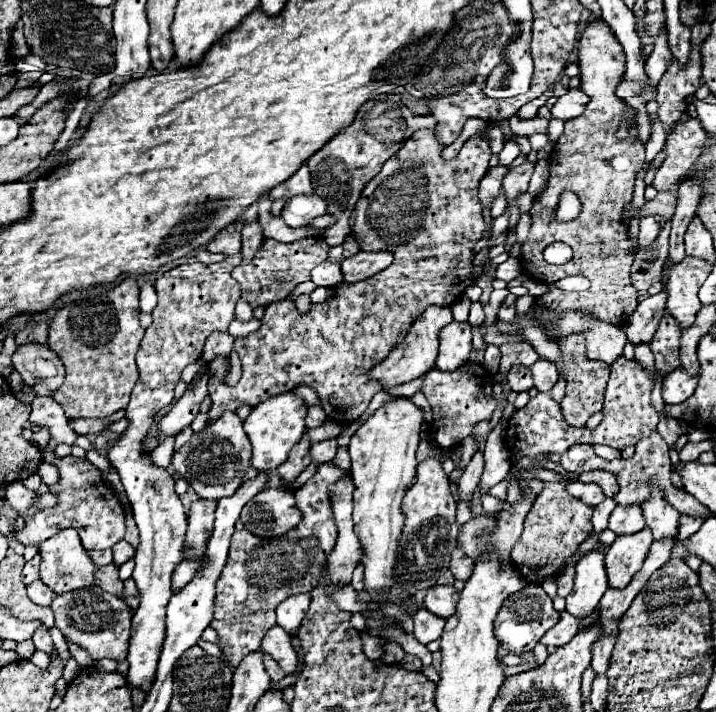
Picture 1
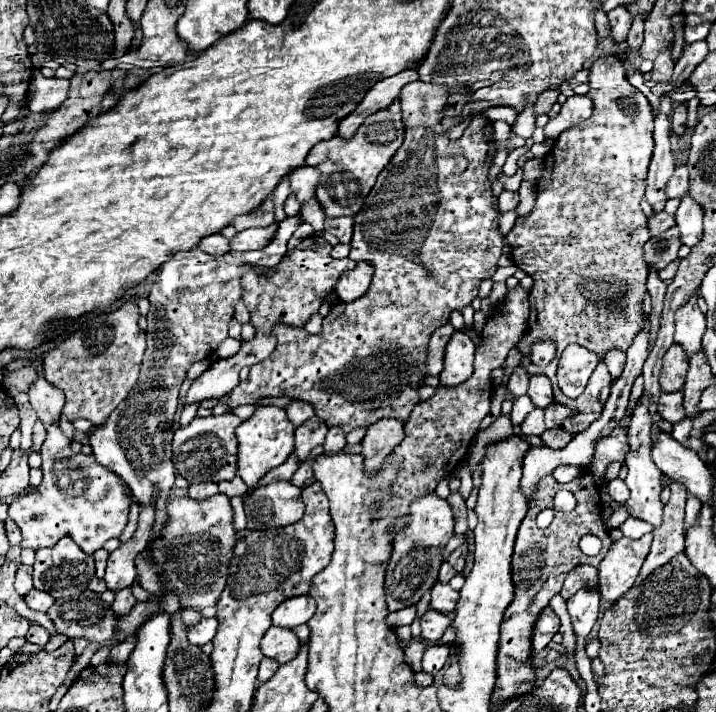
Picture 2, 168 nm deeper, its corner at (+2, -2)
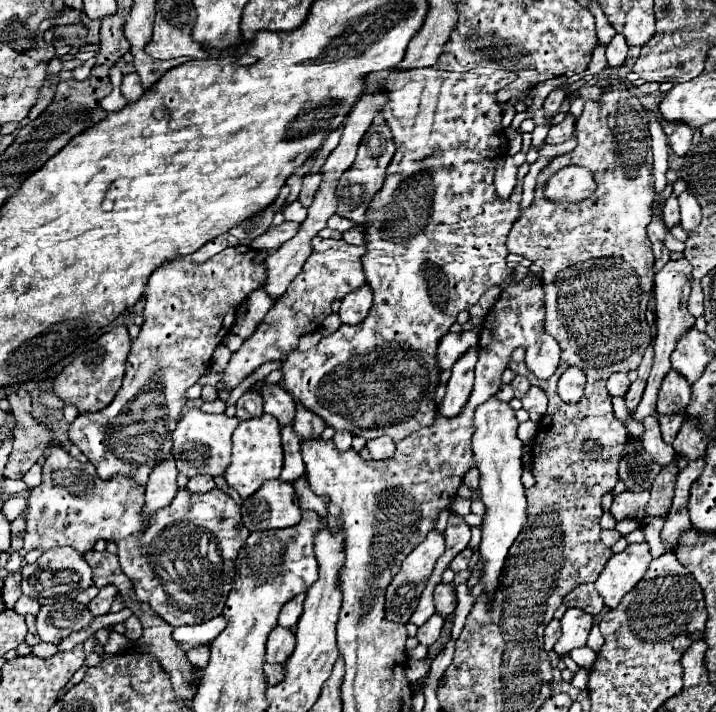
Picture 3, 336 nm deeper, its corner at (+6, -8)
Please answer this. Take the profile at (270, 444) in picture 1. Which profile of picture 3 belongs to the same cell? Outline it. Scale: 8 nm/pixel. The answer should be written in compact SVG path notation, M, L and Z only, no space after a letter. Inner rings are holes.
M262 415L256 419L242 421L232 435L232 459L224 471L224 479L230 487L238 491L242 499L256 493L264 481L280 477L282 471L282 443L280 443L280 423L272 415Z

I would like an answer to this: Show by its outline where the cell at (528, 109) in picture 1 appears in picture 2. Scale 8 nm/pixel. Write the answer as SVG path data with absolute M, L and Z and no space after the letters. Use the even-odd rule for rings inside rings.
M554 89L540 93L540 95L538 95L538 101L534 103L534 113L536 113L536 115L548 113L548 111L552 109L552 105L556 103L556 97L558 97L558 91L554 91Z

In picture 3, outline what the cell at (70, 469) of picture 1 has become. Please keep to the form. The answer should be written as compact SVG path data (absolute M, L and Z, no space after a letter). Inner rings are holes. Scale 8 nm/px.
M52 445L42 467L42 483L30 491L28 501L30 507L22 513L28 523L26 551L72 545L86 553L98 539L114 541L120 545L120 567L130 577L136 599L148 603L168 625L196 625L222 615L236 575L234 561L250 535L242 525L240 505L224 491L212 489L196 495L180 489L172 505L140 519L144 487L124 475L104 481L92 463L84 467L60 445Z

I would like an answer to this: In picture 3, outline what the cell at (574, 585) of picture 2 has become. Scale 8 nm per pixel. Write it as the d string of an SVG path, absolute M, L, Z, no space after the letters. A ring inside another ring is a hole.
M586 583L586 585L576 587L576 591L572 591L570 595L566 595L564 605L582 609L582 611L586 611L590 615L598 615L602 611L602 607L604 607L604 601L598 595L594 583Z

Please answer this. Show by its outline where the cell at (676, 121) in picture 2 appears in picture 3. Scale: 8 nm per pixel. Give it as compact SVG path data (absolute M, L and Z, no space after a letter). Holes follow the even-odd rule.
M678 123L676 125L676 131L668 137L668 143L670 143L670 149L674 155L678 157L684 157L686 151L690 149L690 143L692 143L692 127L684 125L684 123Z

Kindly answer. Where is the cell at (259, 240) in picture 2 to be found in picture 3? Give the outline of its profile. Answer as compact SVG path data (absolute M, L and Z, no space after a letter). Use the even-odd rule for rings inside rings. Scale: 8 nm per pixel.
M284 221L280 227L276 229L270 229L266 231L264 235L256 237L252 241L252 249L256 251L266 251L266 249L274 249L274 247L280 247L284 241L288 241L292 235L296 235L296 229L300 229L298 223L290 223L290 221Z

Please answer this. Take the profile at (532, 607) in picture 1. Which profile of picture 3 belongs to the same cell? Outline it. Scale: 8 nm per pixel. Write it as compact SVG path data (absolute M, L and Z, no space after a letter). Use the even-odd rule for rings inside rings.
M552 619L544 631L544 649L552 651L552 647L556 645L556 641L560 639L560 621Z

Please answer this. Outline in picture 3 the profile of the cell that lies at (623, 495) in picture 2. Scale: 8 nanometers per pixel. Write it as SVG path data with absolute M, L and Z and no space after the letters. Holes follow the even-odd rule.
M642 491L642 493L620 493L614 497L614 503L612 503L612 509L610 513L614 515L614 519L622 521L622 519L644 519L644 507L648 503L650 495L648 491Z

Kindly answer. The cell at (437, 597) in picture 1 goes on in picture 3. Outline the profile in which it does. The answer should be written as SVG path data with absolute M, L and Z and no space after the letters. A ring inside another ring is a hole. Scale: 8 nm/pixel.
M440 583L434 589L434 605L442 617L448 617L450 613L454 613L454 609L456 609L456 585L454 583L450 583L450 585Z

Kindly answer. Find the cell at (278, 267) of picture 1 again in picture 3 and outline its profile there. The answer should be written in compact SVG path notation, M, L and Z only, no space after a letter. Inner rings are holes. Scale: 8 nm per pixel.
M316 237L312 245L314 245L312 255L306 259L300 275L290 283L286 295L272 305L264 323L258 325L256 333L248 341L244 341L242 347L232 355L224 371L224 383L228 387L234 389L240 381L244 381L250 373L254 373L260 365L268 361L286 359L286 355L298 347L298 339L302 335L318 331L322 327L324 319L332 313L332 303L336 299L344 299L344 295L366 283L360 265L364 245L350 245L344 239L336 241L322 237Z

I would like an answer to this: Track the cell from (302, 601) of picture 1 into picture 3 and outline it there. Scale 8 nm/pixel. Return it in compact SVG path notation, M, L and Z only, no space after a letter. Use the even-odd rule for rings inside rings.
M302 593L302 595L298 595L292 601L288 601L282 607L280 617L278 617L278 625L282 625L282 627L294 627L298 623L298 619L300 619L302 611L304 611L304 599L306 599L306 595Z

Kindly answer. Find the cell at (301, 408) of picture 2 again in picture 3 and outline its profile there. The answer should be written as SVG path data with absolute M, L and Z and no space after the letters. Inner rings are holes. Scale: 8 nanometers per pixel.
M264 385L260 395L264 399L264 413L274 415L282 425L294 421L294 401L280 385Z

